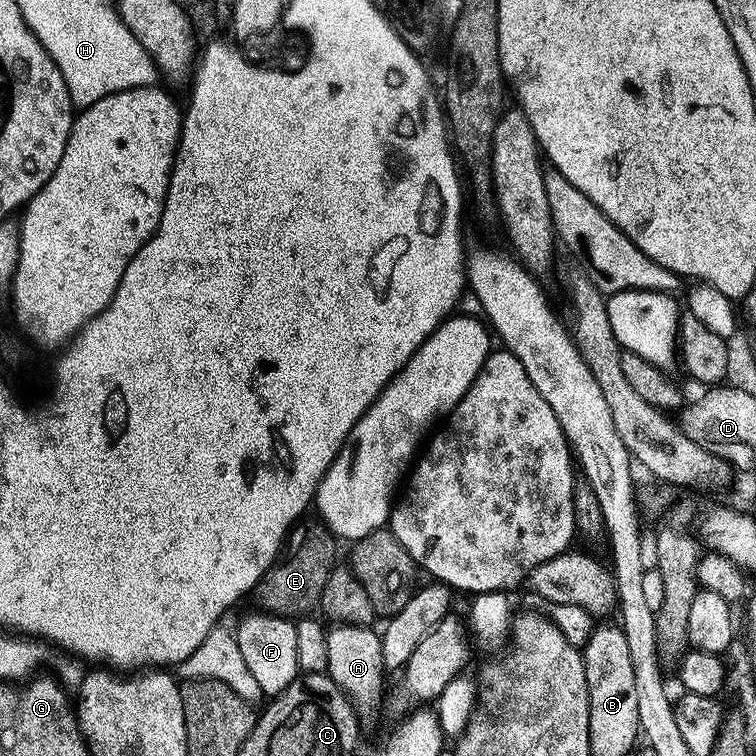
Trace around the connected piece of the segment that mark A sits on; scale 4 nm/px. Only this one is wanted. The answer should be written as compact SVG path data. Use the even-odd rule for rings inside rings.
M336 624L328 628L326 650L328 651L326 675L348 695L357 717L374 715L384 700L384 679L386 679L380 632L375 627L363 624Z

